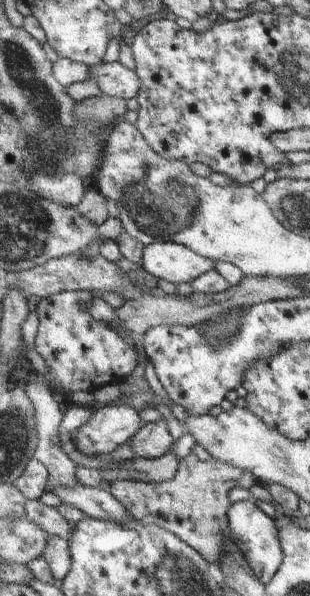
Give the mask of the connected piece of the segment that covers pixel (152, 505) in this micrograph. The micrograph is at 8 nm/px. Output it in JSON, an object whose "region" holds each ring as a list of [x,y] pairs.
{"region":[[[193,452],[181,458],[175,477],[161,483],[135,482],[132,480],[115,480],[107,483],[104,490],[109,491],[119,503],[127,507],[132,517],[147,525],[153,524],[166,528],[167,531],[178,535],[194,547],[207,563],[219,565],[219,557],[223,553],[223,539],[231,541],[233,535],[227,527],[225,513],[231,505],[227,497],[233,487],[249,489],[256,484],[253,475],[243,469],[225,465],[219,460],[201,461]]]}

